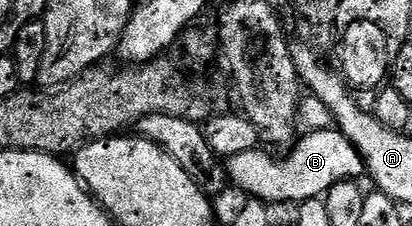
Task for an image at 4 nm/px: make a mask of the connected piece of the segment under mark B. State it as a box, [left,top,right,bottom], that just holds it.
[225,128,364,204]

